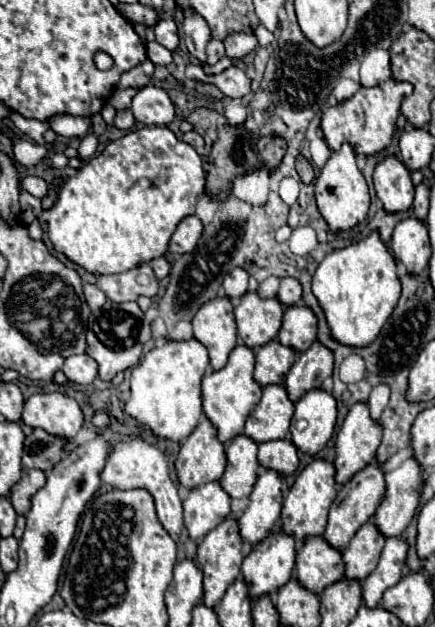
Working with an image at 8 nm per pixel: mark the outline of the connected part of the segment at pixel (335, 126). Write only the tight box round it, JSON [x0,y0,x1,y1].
[321,77,413,155]

